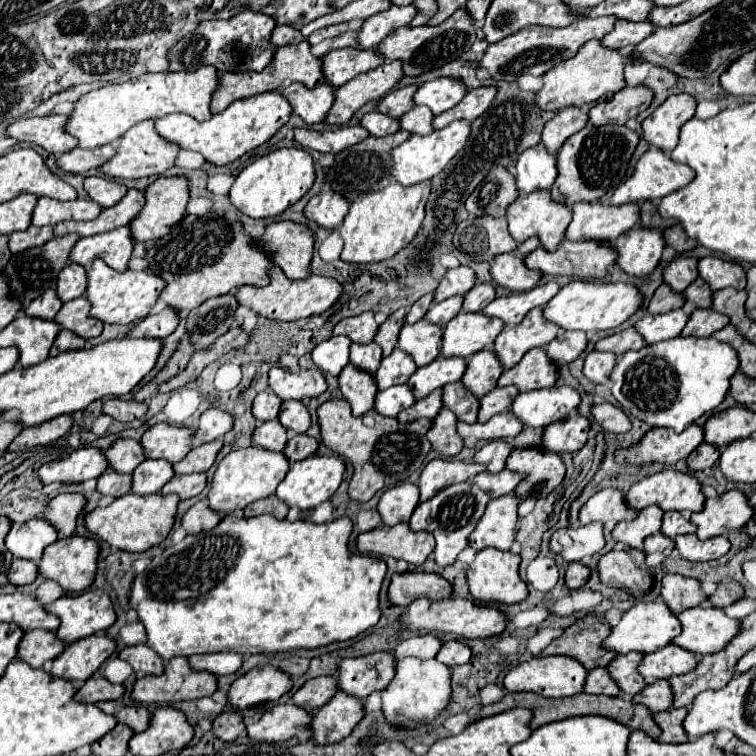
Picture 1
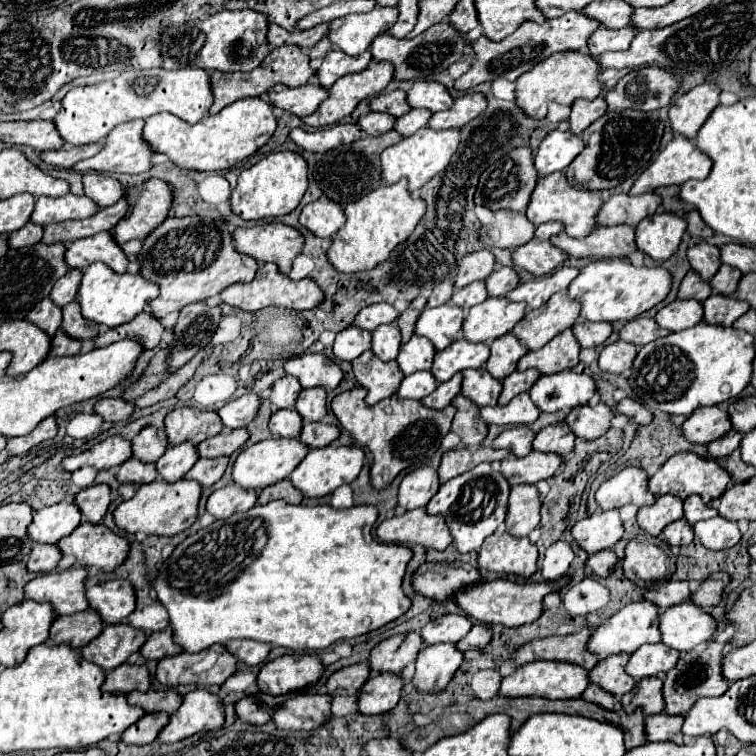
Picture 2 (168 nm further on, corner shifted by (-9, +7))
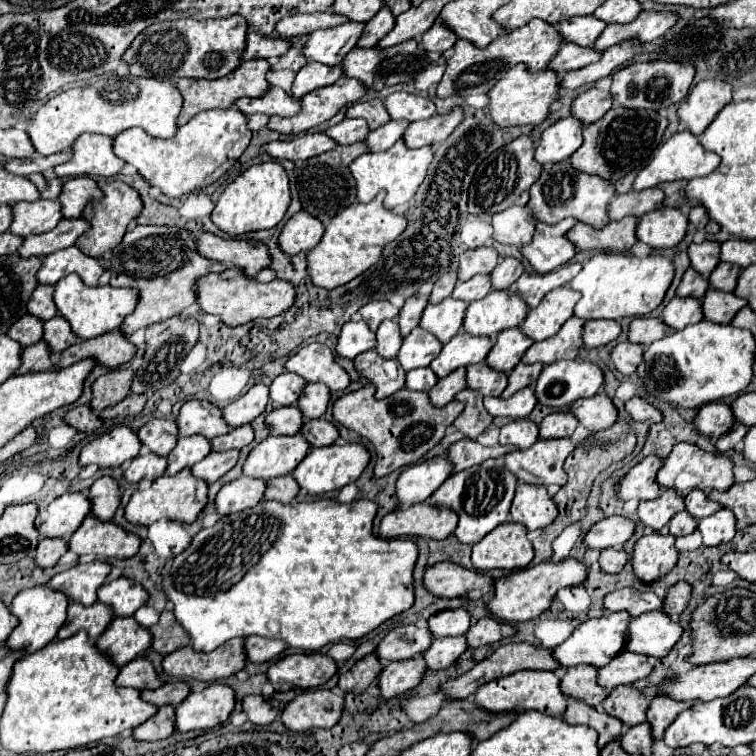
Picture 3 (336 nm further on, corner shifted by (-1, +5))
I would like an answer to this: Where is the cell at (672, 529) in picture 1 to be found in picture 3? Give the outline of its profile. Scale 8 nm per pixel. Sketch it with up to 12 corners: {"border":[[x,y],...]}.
{"border":[[694,489],[686,495],[686,509],[692,517],[720,511],[722,505]]}

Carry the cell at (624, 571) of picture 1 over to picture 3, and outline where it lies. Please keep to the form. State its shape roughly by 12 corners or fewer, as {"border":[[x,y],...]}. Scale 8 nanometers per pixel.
{"border":[[648,533],[634,545],[632,567],[652,583],[678,561],[672,535]]}

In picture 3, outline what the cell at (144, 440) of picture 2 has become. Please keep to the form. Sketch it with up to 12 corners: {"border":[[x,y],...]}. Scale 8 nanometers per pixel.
{"border":[[150,419],[140,441],[156,455],[168,455],[178,441],[172,419]]}

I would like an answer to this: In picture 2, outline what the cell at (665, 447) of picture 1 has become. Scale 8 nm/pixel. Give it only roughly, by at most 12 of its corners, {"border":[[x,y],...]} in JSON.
{"border":[[718,407],[696,409],[682,425],[690,443],[722,437],[728,413]]}

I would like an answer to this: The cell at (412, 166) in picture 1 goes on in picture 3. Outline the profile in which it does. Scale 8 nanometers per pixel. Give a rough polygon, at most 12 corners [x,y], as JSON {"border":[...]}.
{"border":[[398,141],[350,163],[358,201],[386,191],[384,207],[408,203],[432,147]]}

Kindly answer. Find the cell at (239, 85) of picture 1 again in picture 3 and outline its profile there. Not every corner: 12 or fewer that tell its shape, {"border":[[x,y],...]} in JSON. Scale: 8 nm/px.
{"border":[[266,59],[222,79],[176,79],[178,127],[200,111],[228,109],[268,91]]}

